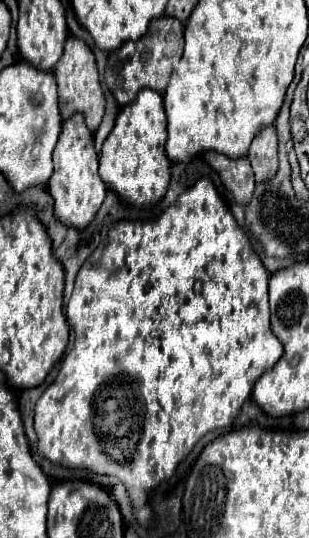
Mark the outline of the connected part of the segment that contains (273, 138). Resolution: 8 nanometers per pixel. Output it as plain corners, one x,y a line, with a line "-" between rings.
264,128
252,142
248,158
252,162
256,182
266,182
276,176
278,170
278,136
276,128

